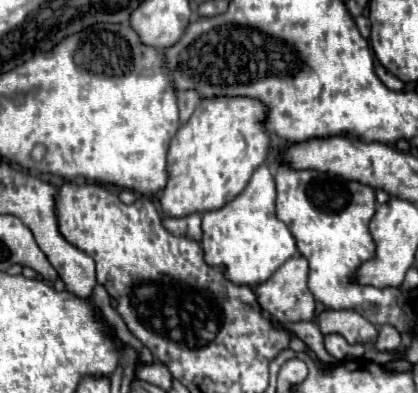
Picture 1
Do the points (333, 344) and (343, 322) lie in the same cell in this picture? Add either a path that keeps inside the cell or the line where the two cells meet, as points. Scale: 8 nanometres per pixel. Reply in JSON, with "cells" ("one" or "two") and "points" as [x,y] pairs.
{"cells":"two","points":[[325,337],[332,334],[340,334],[340,336],[344,336],[352,344],[361,342],[368,346]]}

